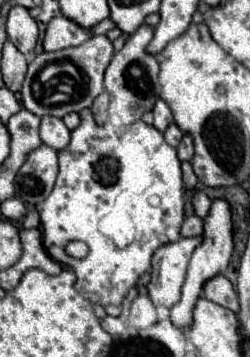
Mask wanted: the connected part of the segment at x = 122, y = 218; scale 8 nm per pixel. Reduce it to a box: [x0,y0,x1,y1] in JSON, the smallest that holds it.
[38,109,184,305]

